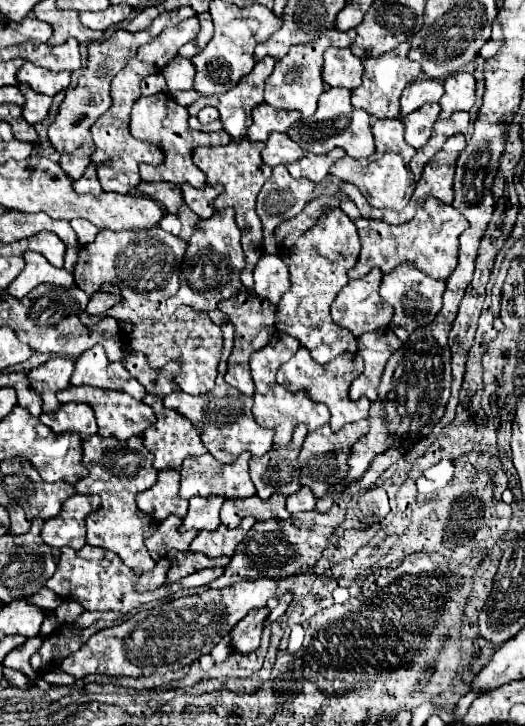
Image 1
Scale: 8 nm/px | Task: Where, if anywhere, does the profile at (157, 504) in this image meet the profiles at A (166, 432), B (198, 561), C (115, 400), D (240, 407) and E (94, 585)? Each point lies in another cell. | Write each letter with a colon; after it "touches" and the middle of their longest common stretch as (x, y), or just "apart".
A: touches (167, 469)
B: apart
C: apart
D: apart
E: apart

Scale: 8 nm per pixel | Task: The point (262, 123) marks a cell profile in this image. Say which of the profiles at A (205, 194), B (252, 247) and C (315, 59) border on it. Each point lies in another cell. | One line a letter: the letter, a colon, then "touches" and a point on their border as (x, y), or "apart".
A: apart
B: touches (253, 141)
C: touches (283, 108)

